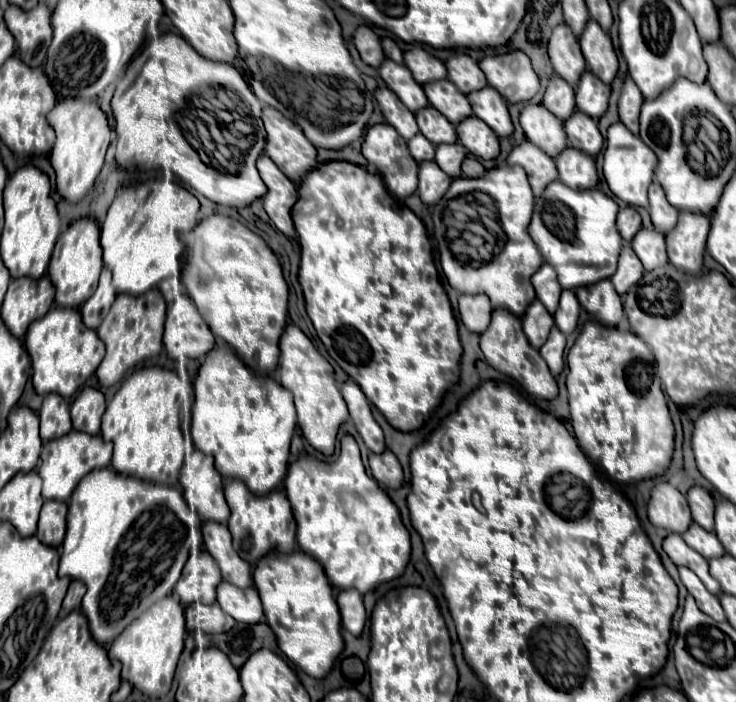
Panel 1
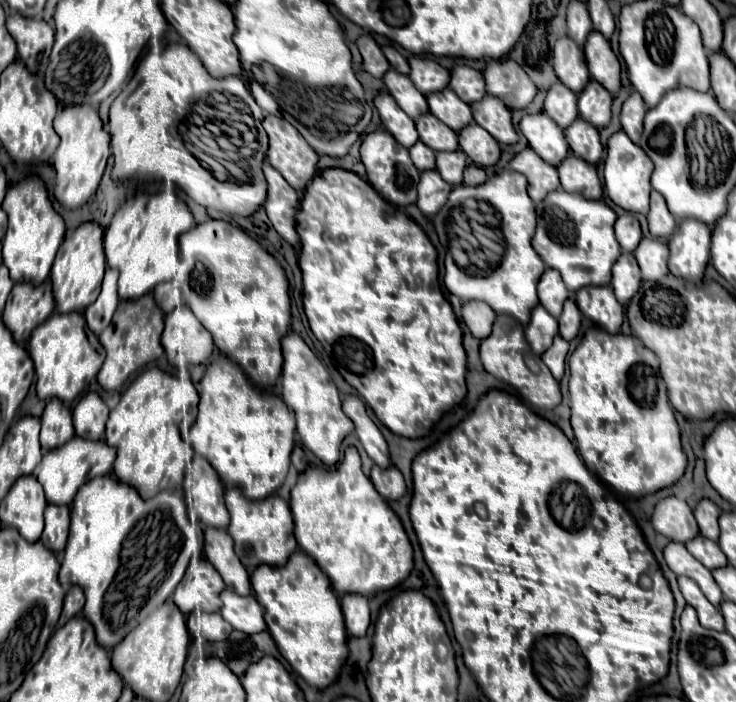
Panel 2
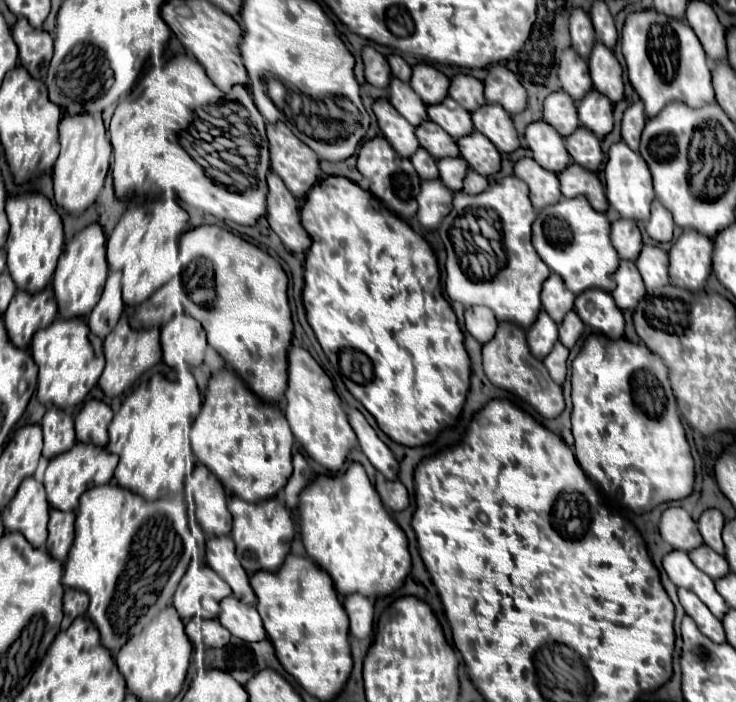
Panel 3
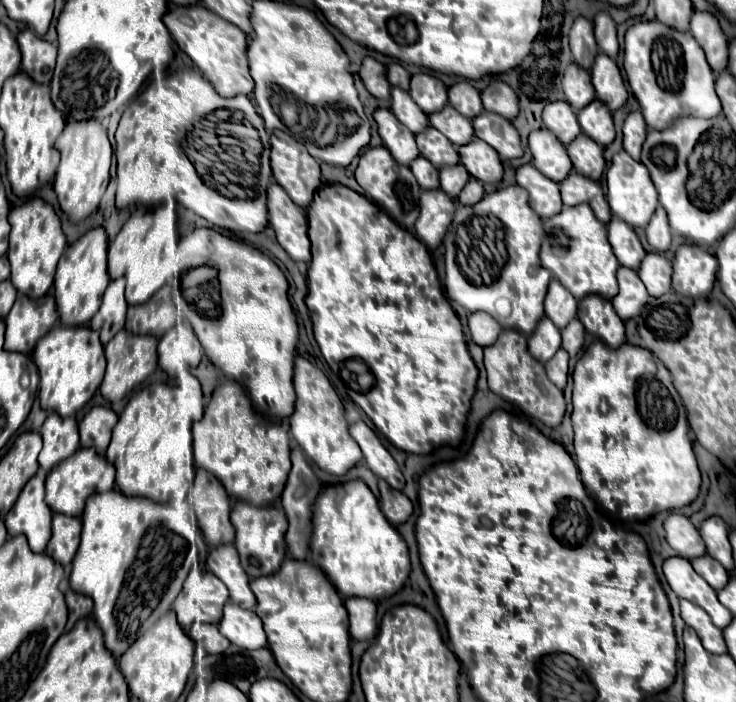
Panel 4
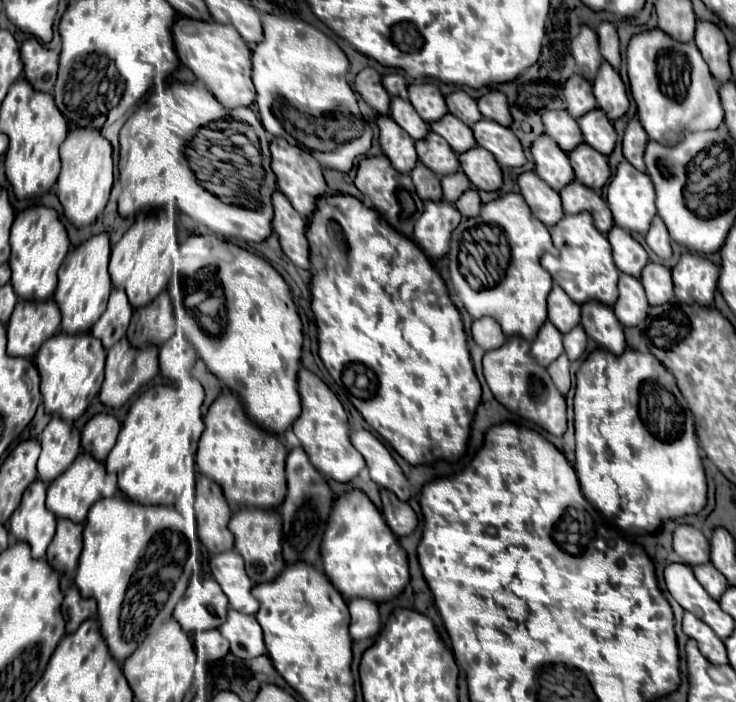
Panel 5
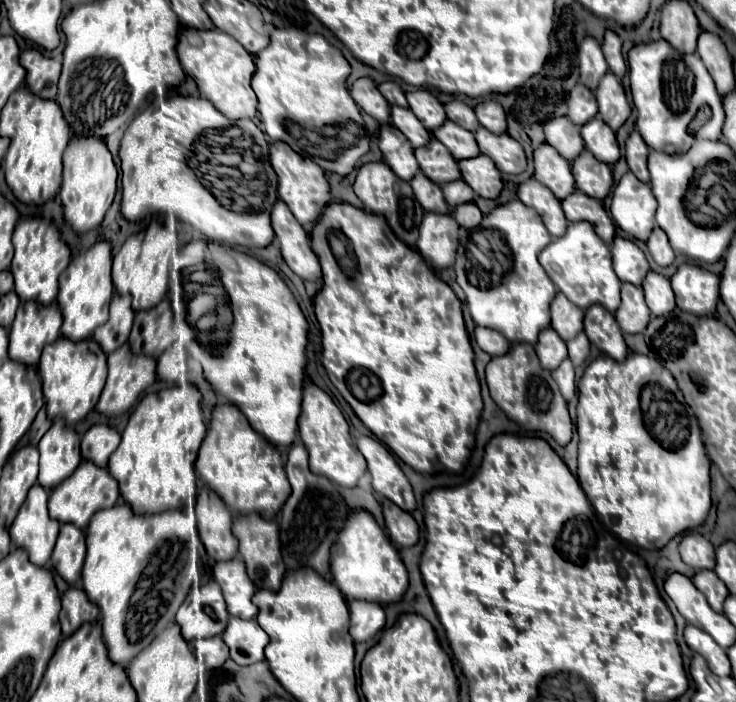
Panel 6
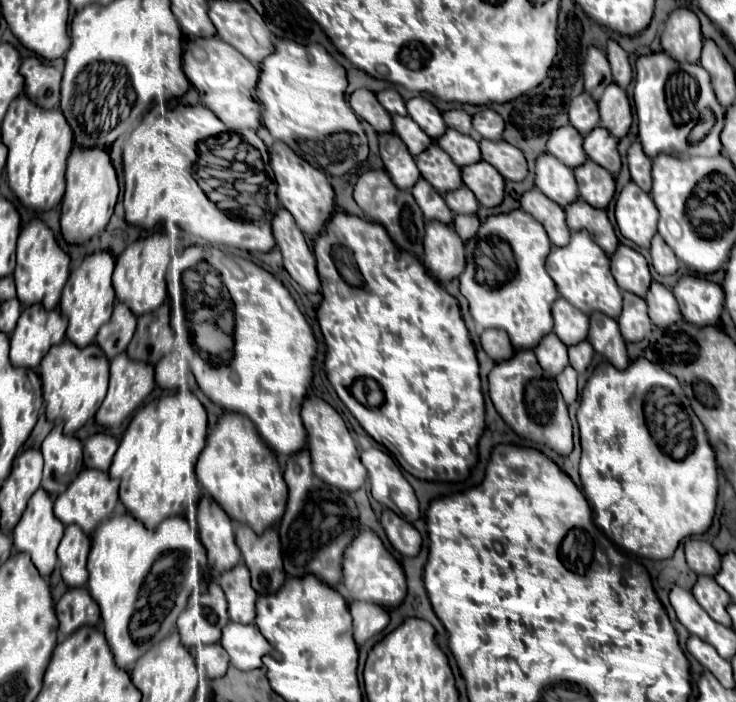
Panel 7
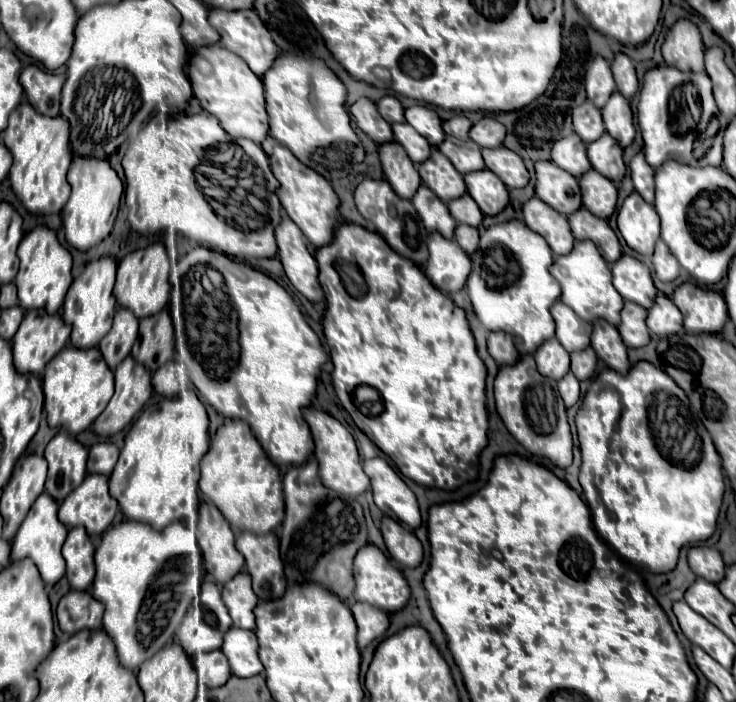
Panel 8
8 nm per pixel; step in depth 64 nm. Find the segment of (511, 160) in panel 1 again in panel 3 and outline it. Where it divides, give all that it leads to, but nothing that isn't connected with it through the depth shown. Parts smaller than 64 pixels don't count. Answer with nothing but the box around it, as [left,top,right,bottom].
[514,156,560,208]

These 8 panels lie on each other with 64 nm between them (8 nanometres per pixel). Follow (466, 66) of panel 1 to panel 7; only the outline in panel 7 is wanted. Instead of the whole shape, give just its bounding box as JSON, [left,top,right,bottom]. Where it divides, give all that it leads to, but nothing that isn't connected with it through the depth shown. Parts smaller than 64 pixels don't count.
[444,108,474,136]

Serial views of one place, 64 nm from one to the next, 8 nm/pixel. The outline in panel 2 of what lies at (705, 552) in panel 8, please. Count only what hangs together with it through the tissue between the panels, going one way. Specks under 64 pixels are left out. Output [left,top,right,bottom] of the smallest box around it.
[650,494,698,542]

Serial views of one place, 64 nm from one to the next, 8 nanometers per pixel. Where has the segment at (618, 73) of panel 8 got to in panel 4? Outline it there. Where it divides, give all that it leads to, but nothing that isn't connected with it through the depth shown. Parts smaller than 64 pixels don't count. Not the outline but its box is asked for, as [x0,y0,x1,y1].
[594,10,618,58]

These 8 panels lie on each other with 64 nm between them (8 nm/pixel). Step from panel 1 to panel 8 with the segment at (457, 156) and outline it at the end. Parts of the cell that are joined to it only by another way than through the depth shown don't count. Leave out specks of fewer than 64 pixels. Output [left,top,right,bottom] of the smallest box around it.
[448,192,482,228]

